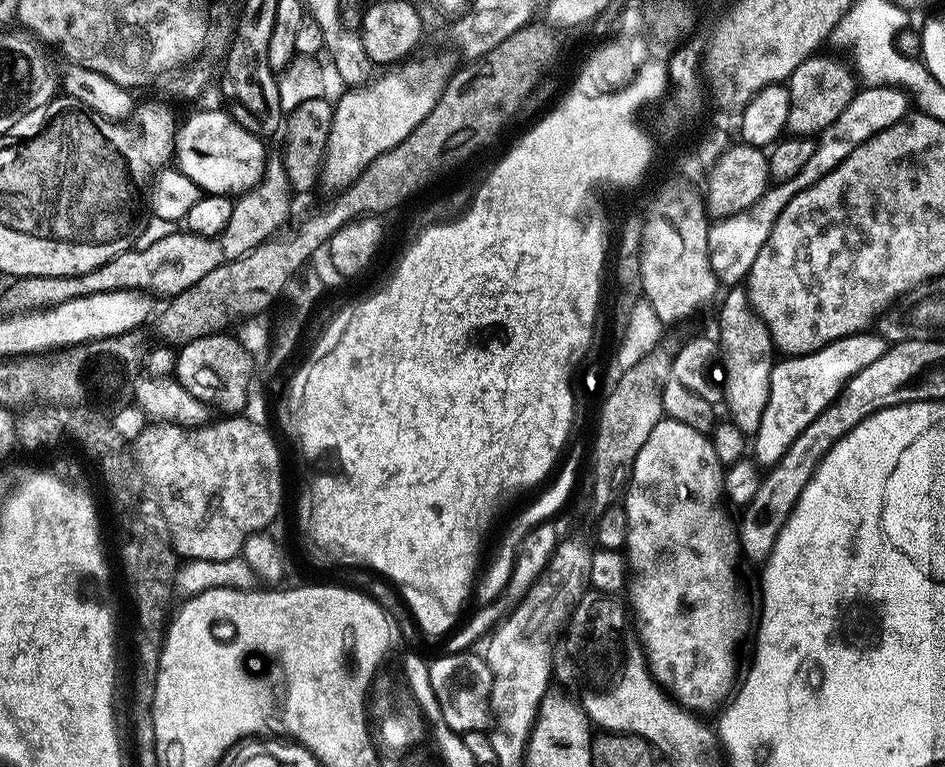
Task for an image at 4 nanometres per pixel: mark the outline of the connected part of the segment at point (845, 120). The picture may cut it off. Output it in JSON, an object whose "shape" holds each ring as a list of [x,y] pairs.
{"shape":[[[861,87],[855,98],[826,126],[824,131],[819,133],[816,153],[794,178],[781,180],[773,183],[767,192],[762,194],[754,206],[746,211],[739,212],[727,217],[723,222],[716,222],[708,230],[708,257],[712,260],[712,269],[725,285],[736,286],[747,277],[748,272],[754,266],[754,258],[758,258],[758,250],[766,246],[766,238],[770,238],[770,232],[774,230],[774,224],[778,222],[778,216],[782,210],[795,198],[797,192],[806,190],[814,182],[818,182],[834,166],[838,166],[862,142],[866,142],[874,134],[886,130],[890,126],[901,123],[909,115],[908,109],[909,93],[901,87]]]}

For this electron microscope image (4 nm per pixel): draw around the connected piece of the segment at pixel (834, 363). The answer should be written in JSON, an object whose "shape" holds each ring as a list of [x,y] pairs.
{"shape":[[[865,330],[838,338],[805,356],[777,359],[770,374],[770,398],[766,402],[766,411],[754,434],[753,440],[756,441],[753,444],[751,441],[750,444],[755,463],[771,466],[779,462],[782,454],[790,450],[794,438],[798,438],[798,434],[802,434],[802,430],[806,430],[806,426],[810,426],[810,422],[814,422],[814,418],[818,418],[818,414],[826,410],[826,406],[836,401],[846,382],[850,382],[850,378],[854,378],[858,370],[870,366],[870,362],[882,358],[888,346],[889,341],[879,331]]]}

